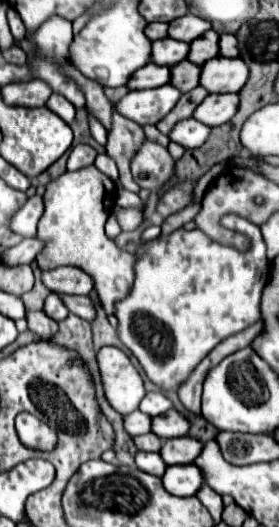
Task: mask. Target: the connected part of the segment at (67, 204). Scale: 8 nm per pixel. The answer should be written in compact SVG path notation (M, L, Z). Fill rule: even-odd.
M88 166L76 172L64 172L60 178L46 186L44 214L38 222L38 238L46 242L44 250L36 258L42 270L56 266L76 266L92 276L100 302L108 314L116 314L116 302L124 300L134 282L134 264L138 256L132 256L116 248L114 240L104 234L104 224L112 210L112 194L104 188L104 174L96 166Z

